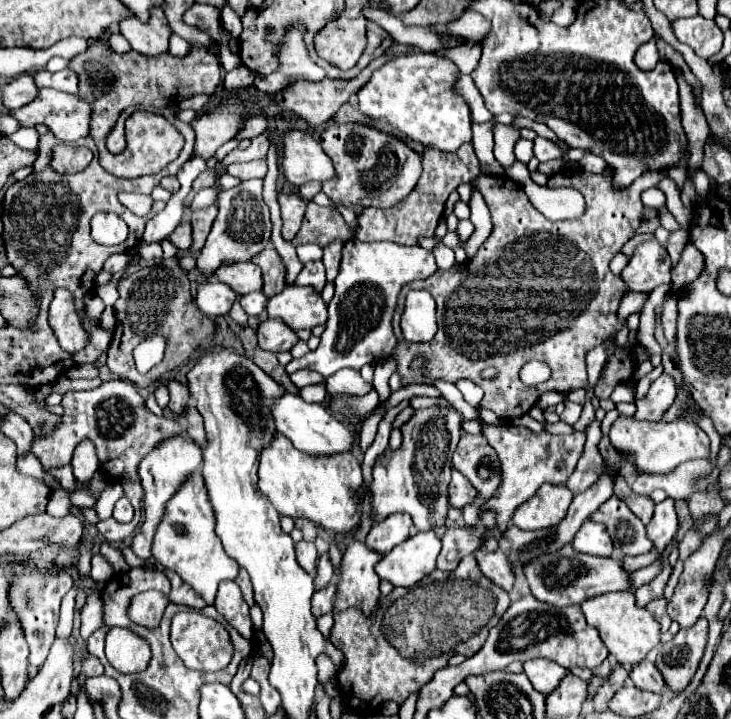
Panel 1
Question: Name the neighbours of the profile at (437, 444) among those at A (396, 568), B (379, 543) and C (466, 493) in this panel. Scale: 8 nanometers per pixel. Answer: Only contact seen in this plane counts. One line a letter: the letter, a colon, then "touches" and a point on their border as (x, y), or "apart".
A: touches (423, 530)
B: touches (402, 513)
C: touches (447, 488)

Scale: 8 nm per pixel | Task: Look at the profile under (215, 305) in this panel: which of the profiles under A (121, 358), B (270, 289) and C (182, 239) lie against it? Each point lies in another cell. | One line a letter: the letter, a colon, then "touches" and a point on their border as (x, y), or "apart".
A: touches (201, 311)
B: apart
C: apart

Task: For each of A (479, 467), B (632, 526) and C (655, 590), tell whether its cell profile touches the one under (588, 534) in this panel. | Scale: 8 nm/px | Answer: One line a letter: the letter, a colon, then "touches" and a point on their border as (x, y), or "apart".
A: apart
B: touches (606, 531)
C: apart

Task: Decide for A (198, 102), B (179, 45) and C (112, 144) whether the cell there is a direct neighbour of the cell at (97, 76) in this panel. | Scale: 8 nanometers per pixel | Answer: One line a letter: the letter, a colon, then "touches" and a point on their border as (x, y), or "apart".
A: touches (192, 96)
B: touches (178, 56)
C: touches (116, 121)

